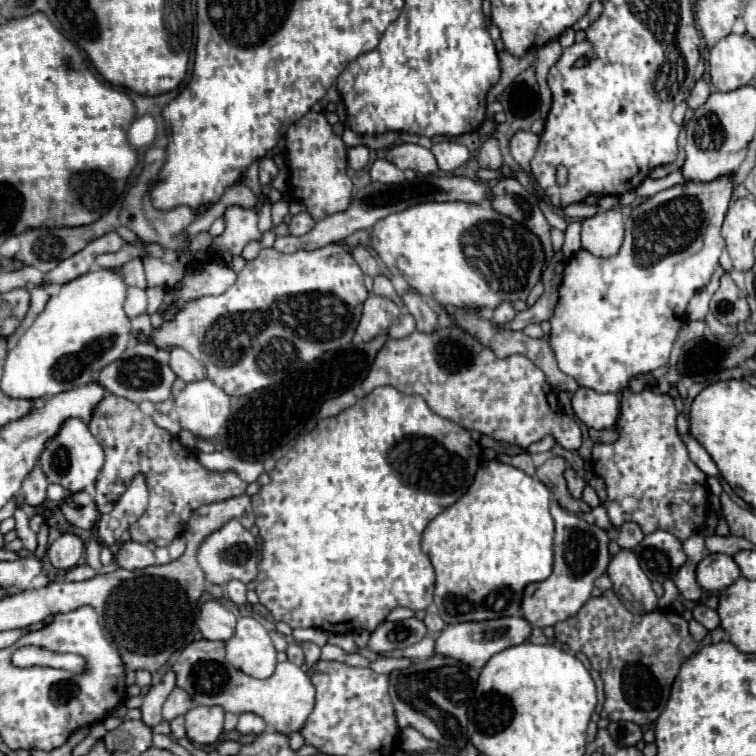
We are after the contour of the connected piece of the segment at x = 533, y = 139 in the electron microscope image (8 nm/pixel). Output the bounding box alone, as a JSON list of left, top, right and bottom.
[510,131,538,175]

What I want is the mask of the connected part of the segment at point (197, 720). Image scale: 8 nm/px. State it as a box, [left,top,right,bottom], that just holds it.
[186,707,224,745]

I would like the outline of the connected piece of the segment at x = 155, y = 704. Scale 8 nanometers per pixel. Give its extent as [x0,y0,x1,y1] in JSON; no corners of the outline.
[142,669,176,727]

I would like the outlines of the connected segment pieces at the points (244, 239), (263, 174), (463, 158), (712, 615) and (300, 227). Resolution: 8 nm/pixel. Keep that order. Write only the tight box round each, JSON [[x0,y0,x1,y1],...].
[[218,207,262,255],[260,159,278,185],[432,141,470,171],[692,605,720,631],[288,213,314,235]]

